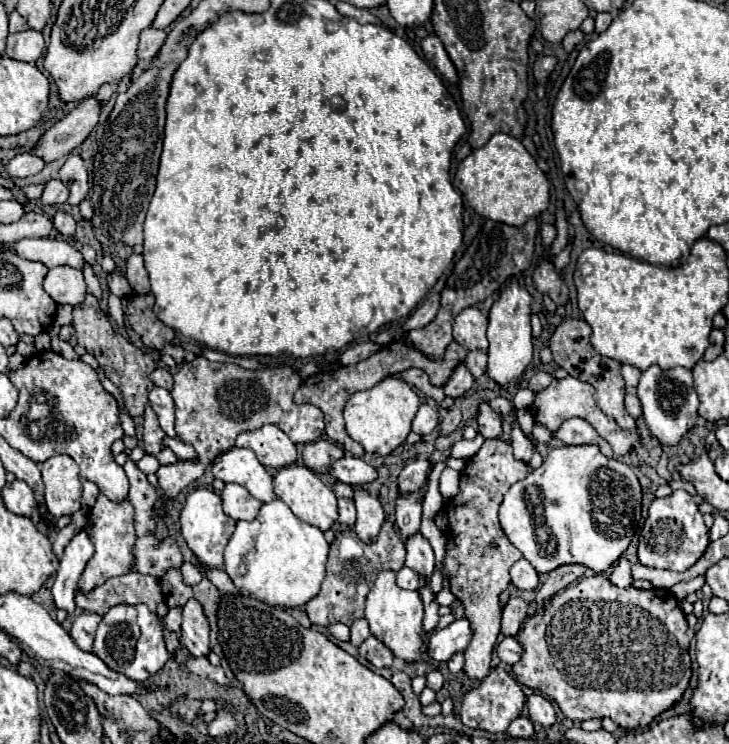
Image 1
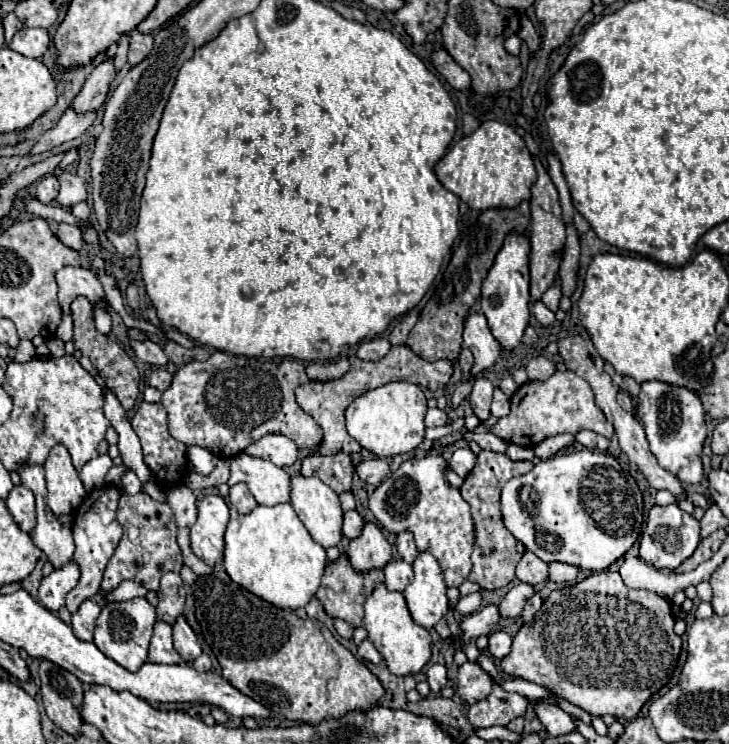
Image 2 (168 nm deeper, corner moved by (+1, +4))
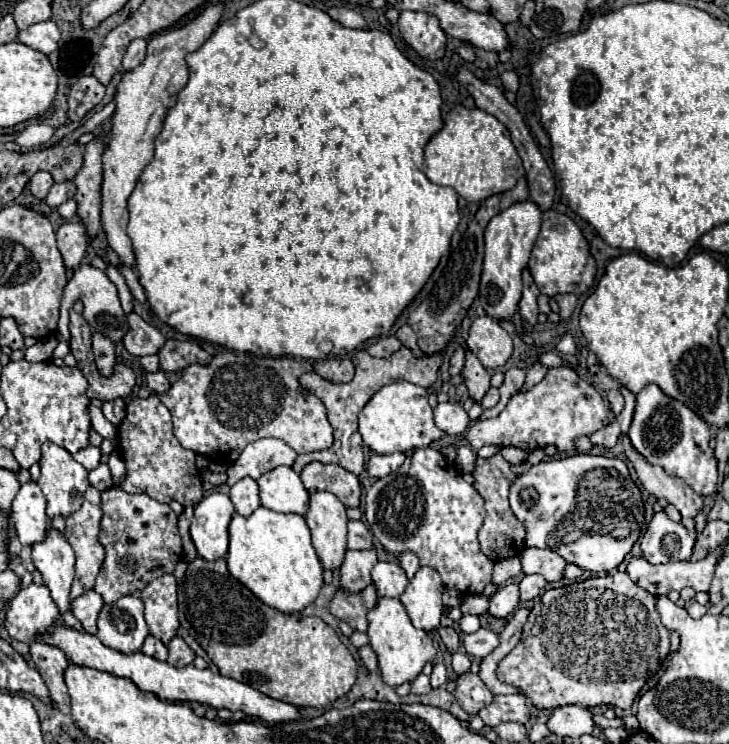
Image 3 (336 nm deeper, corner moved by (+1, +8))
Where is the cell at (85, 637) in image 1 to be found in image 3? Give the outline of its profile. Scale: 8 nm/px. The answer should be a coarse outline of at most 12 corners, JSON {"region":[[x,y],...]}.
{"region":[[87,590],[71,604],[83,630],[97,634],[95,620],[103,598]]}

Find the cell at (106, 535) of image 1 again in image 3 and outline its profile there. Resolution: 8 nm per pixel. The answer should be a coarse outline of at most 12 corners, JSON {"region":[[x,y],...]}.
{"region":[[93,486],[67,516],[65,538],[77,556],[75,600],[95,586],[105,560],[101,492]]}

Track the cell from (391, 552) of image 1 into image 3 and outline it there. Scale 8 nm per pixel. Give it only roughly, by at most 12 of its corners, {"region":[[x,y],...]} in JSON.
{"region":[[369,584],[361,592],[339,588],[329,612],[353,630],[367,630],[365,614],[377,602]]}

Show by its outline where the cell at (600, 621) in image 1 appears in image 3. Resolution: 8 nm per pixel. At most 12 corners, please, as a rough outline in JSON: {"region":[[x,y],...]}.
{"region":[[623,570],[551,588],[497,678],[627,710],[671,632]]}

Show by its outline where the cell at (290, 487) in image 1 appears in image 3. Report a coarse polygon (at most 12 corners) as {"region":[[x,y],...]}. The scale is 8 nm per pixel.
{"region":[[309,494],[305,520],[323,568],[347,550],[343,502]]}

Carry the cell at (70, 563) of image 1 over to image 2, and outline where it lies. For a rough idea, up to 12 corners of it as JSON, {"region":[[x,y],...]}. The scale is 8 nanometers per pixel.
{"region":[[75,562],[41,580],[37,602],[57,614],[77,584]]}

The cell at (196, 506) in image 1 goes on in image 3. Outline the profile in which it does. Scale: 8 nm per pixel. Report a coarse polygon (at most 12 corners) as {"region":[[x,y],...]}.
{"region":[[211,492],[195,506],[191,538],[197,554],[227,554],[233,502]]}

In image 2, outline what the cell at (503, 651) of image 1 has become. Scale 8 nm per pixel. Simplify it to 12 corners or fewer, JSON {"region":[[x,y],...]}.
{"region":[[497,630],[489,636],[487,652],[501,660],[511,650],[511,636]]}

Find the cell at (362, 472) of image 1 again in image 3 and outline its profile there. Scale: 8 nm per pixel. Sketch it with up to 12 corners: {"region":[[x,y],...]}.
{"region":[[373,452],[367,462],[367,474],[383,478],[397,470],[405,454],[389,456]]}

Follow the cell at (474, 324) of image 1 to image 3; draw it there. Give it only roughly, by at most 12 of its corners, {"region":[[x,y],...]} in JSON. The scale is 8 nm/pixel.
{"region":[[489,316],[473,320],[467,348],[487,370],[513,354],[511,336]]}

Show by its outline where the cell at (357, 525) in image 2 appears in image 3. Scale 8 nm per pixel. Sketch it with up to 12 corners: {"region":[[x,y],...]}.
{"region":[[349,520],[347,548],[373,546],[373,534],[361,520]]}

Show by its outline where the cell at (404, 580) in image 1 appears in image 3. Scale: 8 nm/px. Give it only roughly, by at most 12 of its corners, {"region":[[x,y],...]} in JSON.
{"region":[[397,562],[371,572],[377,594],[399,598],[409,582]]}

